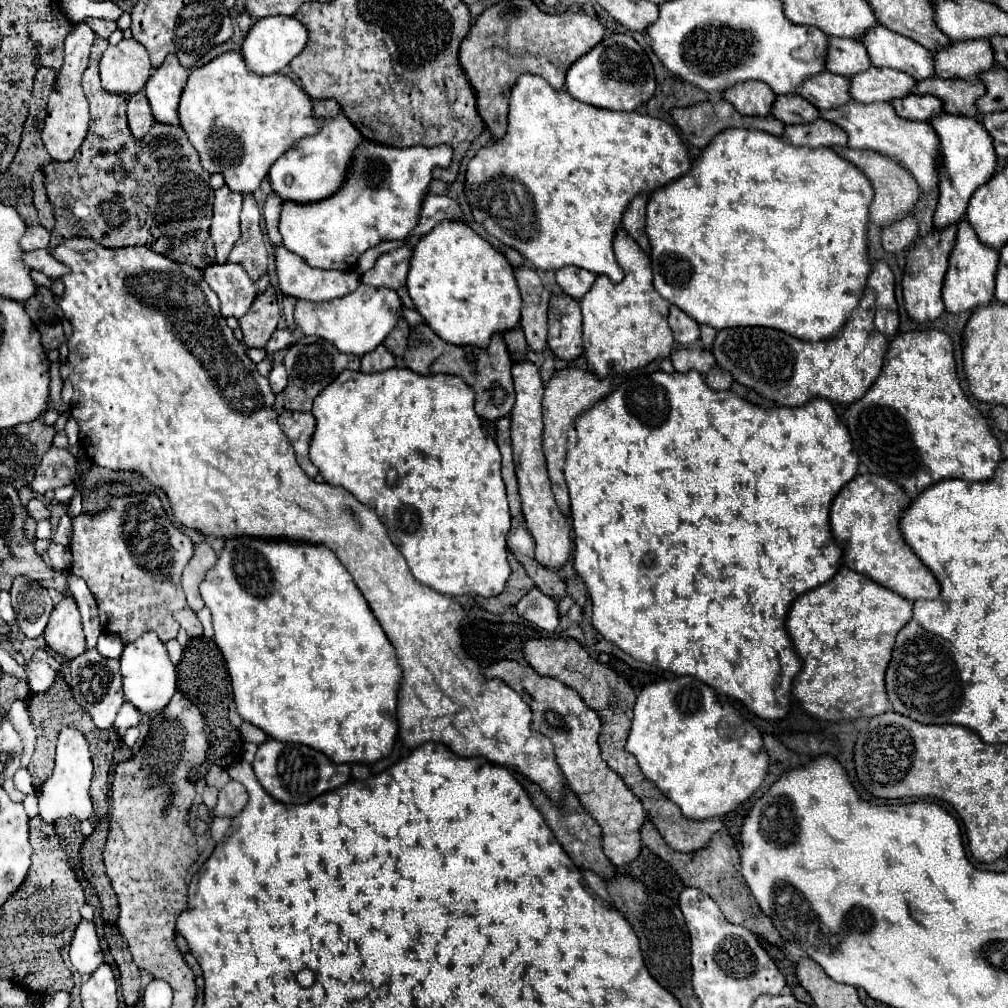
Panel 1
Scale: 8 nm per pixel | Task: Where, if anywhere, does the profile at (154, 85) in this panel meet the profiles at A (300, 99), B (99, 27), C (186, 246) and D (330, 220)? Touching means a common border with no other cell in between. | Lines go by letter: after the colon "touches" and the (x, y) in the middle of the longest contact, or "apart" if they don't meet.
A: touches (179, 99)
B: apart
C: touches (167, 124)
D: apart

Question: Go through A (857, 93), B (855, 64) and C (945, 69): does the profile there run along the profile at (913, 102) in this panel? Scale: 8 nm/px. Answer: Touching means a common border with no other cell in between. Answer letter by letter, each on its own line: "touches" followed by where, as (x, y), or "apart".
A: touches (900, 97)
B: apart
C: apart

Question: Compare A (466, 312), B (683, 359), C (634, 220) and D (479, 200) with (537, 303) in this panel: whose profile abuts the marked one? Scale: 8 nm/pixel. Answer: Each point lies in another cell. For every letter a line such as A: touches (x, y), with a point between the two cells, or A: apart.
A: touches (520, 296)
B: apart
C: apart
D: touches (531, 266)

